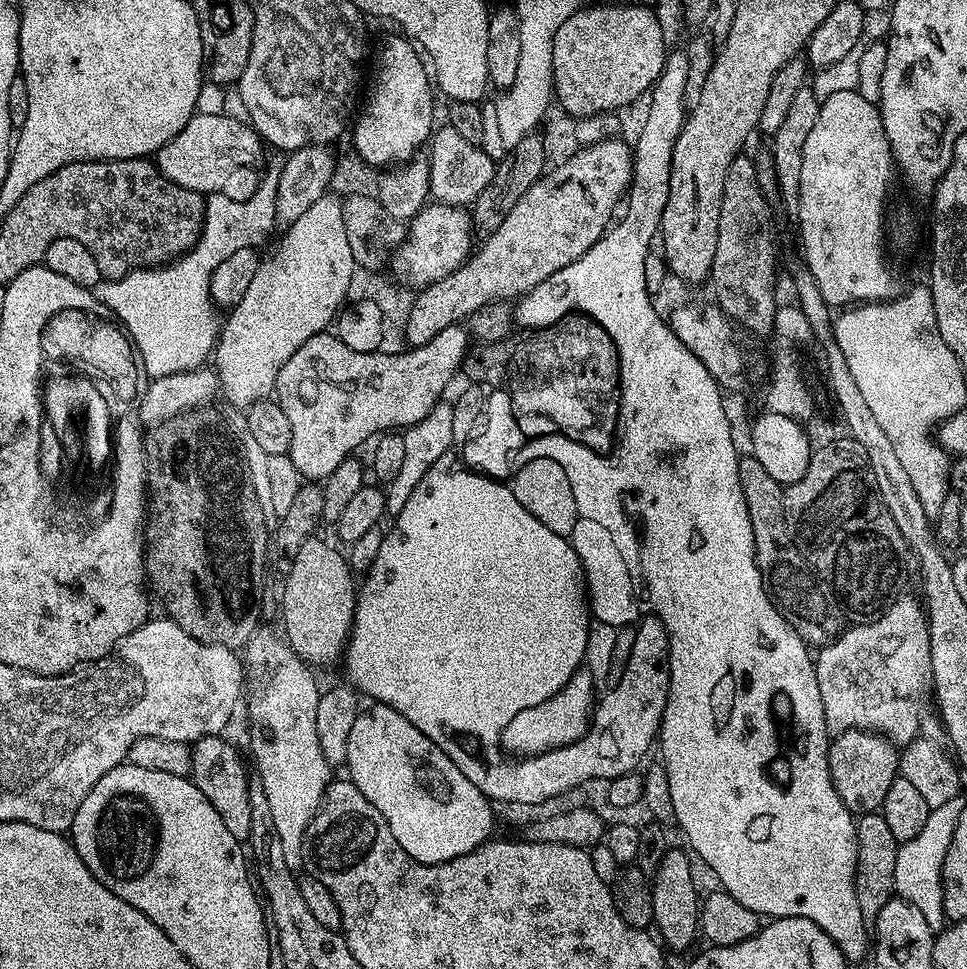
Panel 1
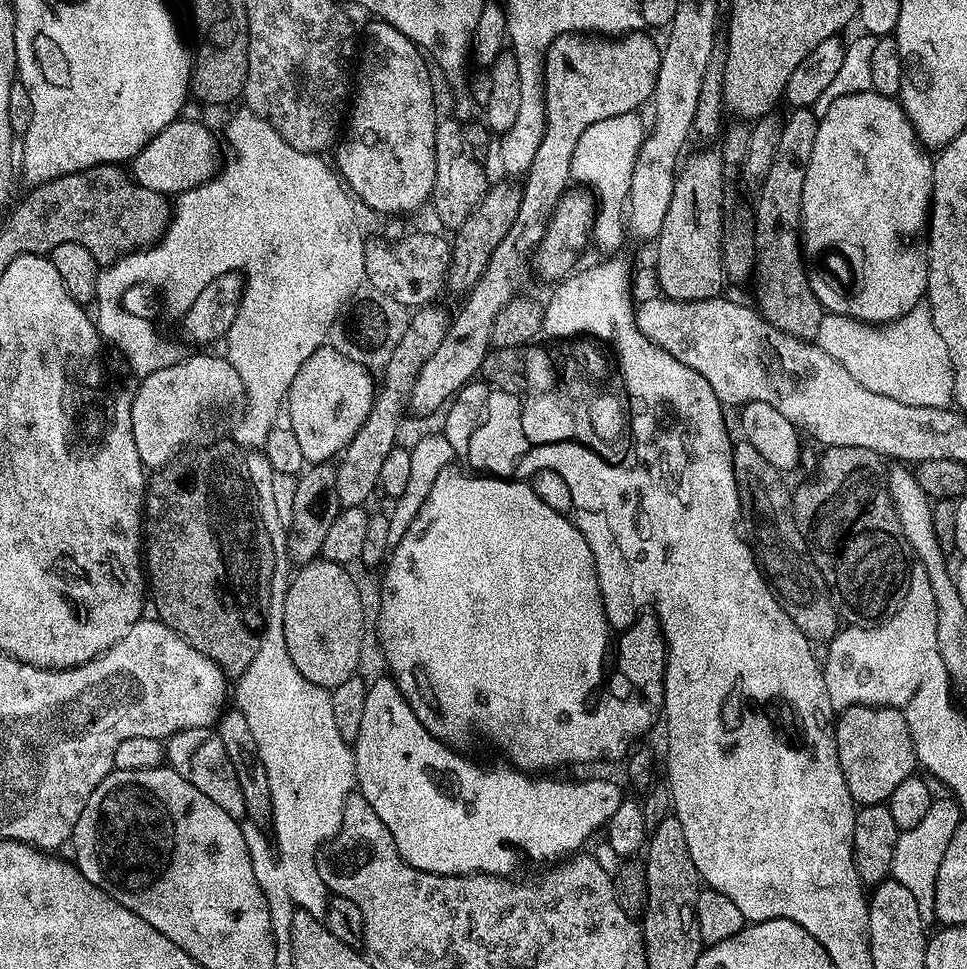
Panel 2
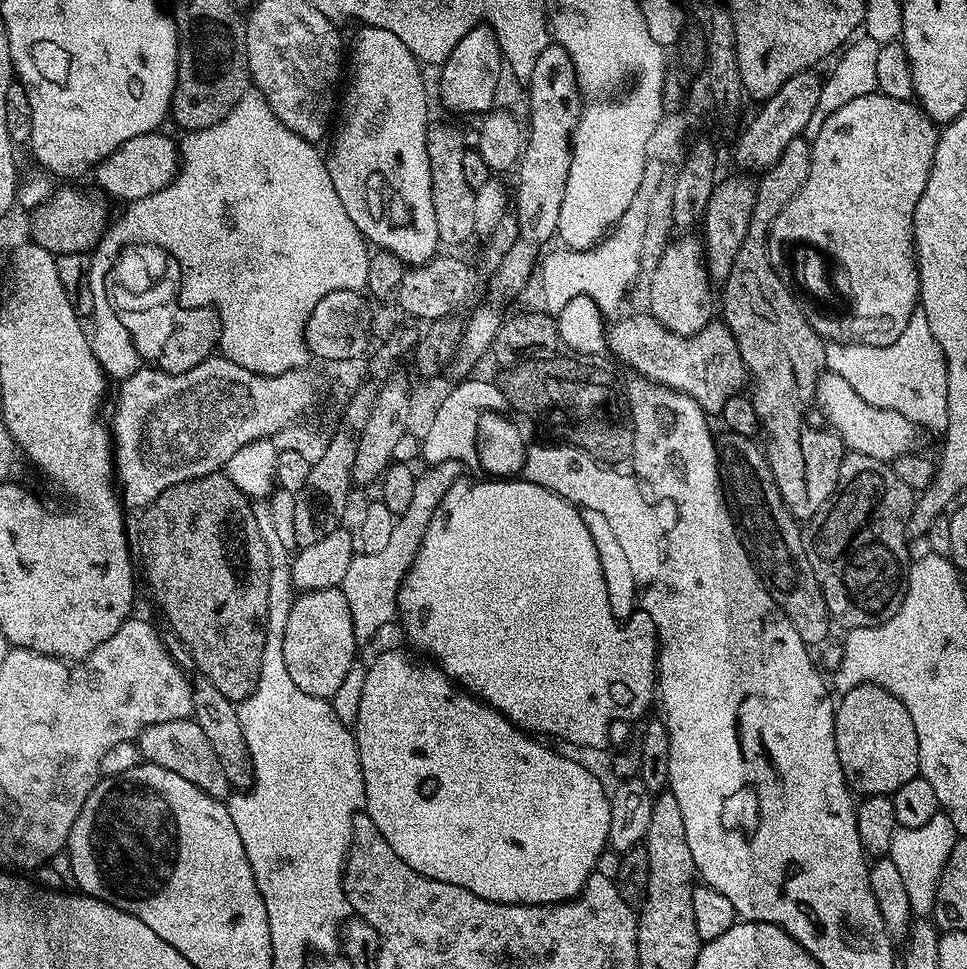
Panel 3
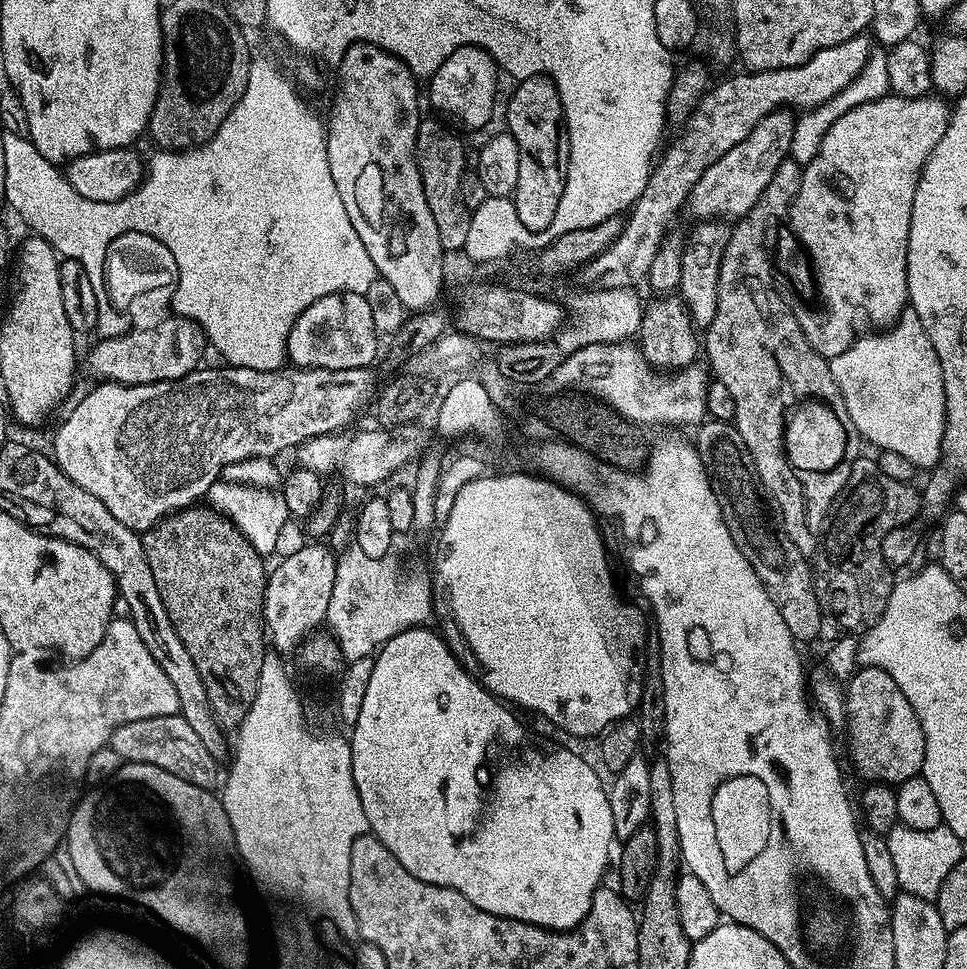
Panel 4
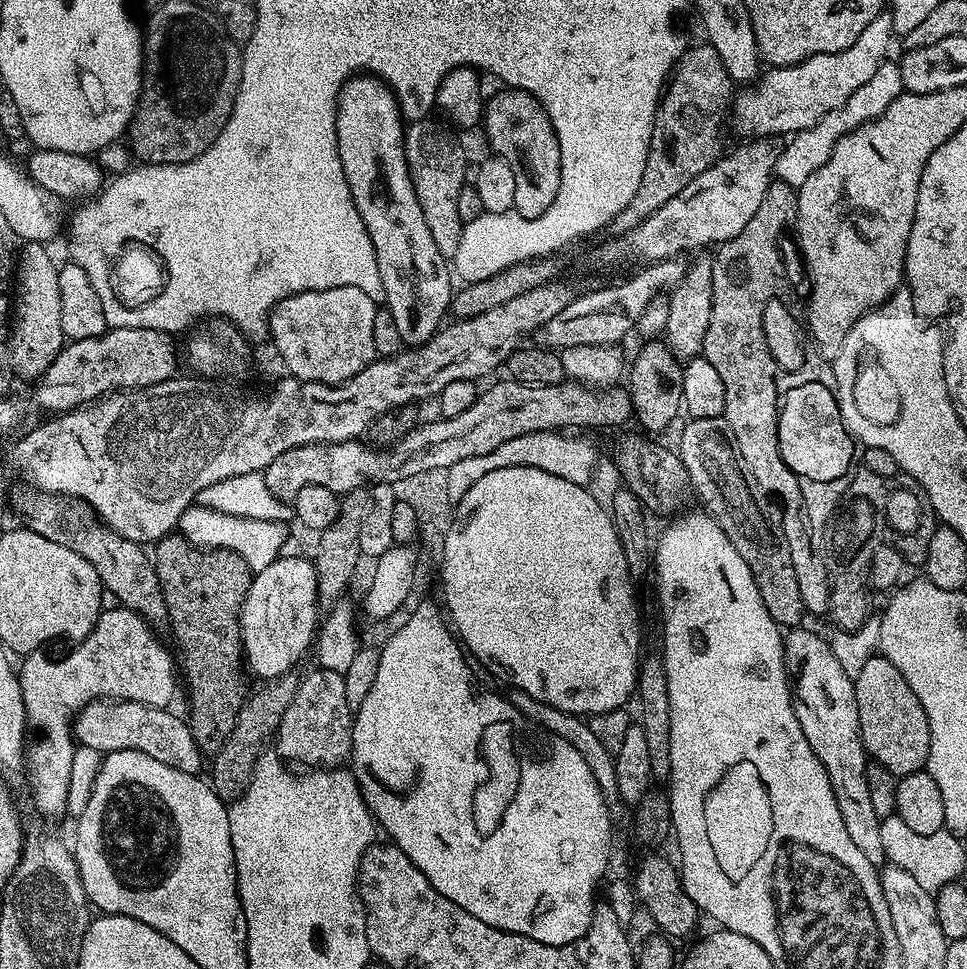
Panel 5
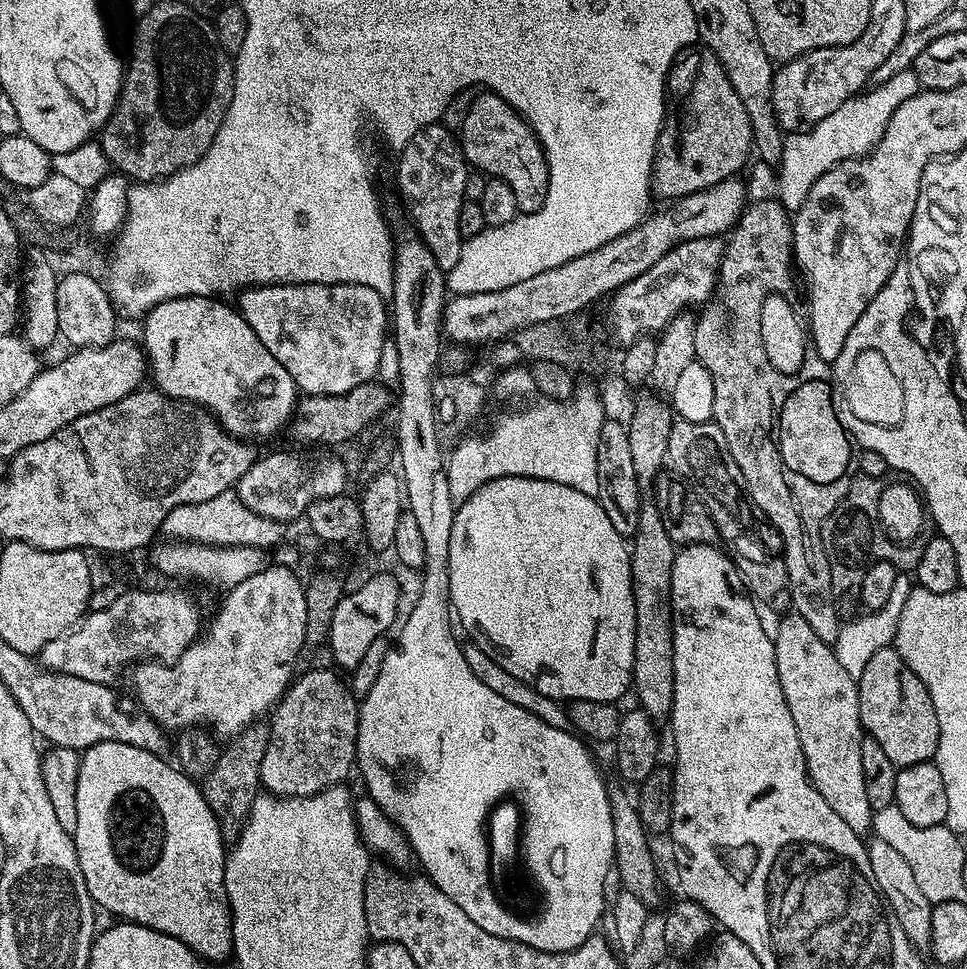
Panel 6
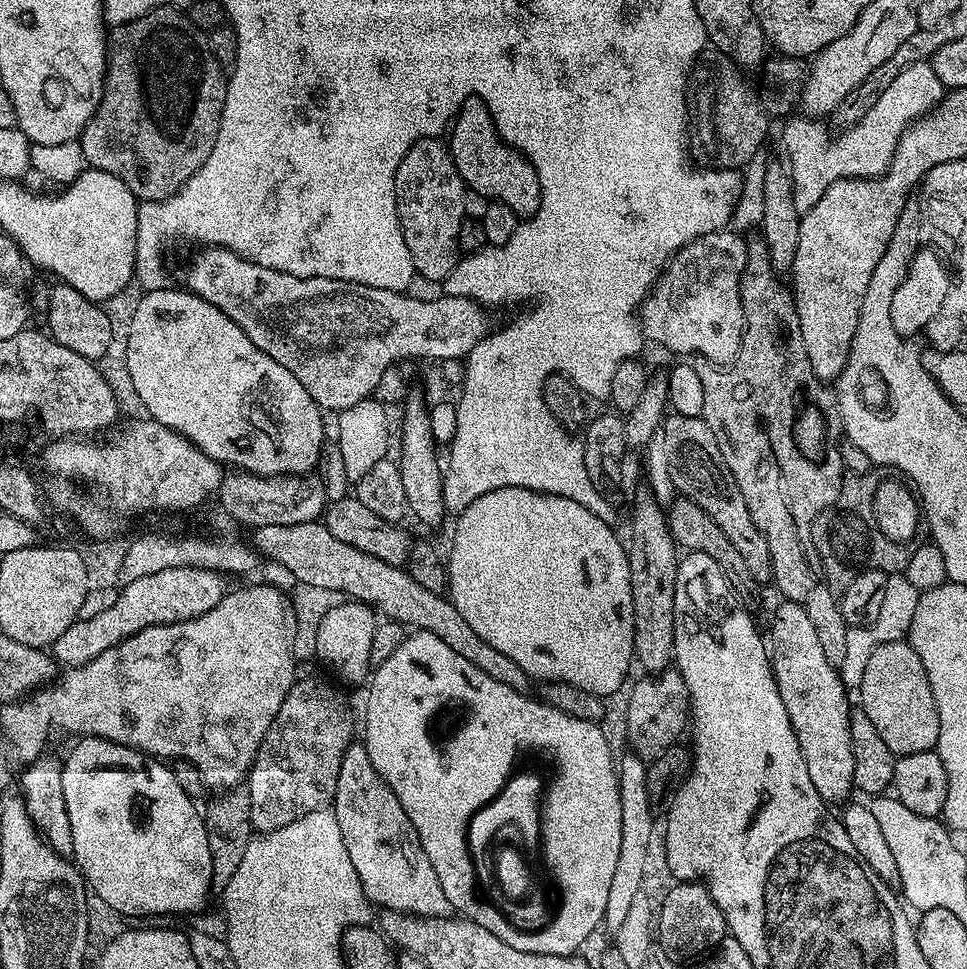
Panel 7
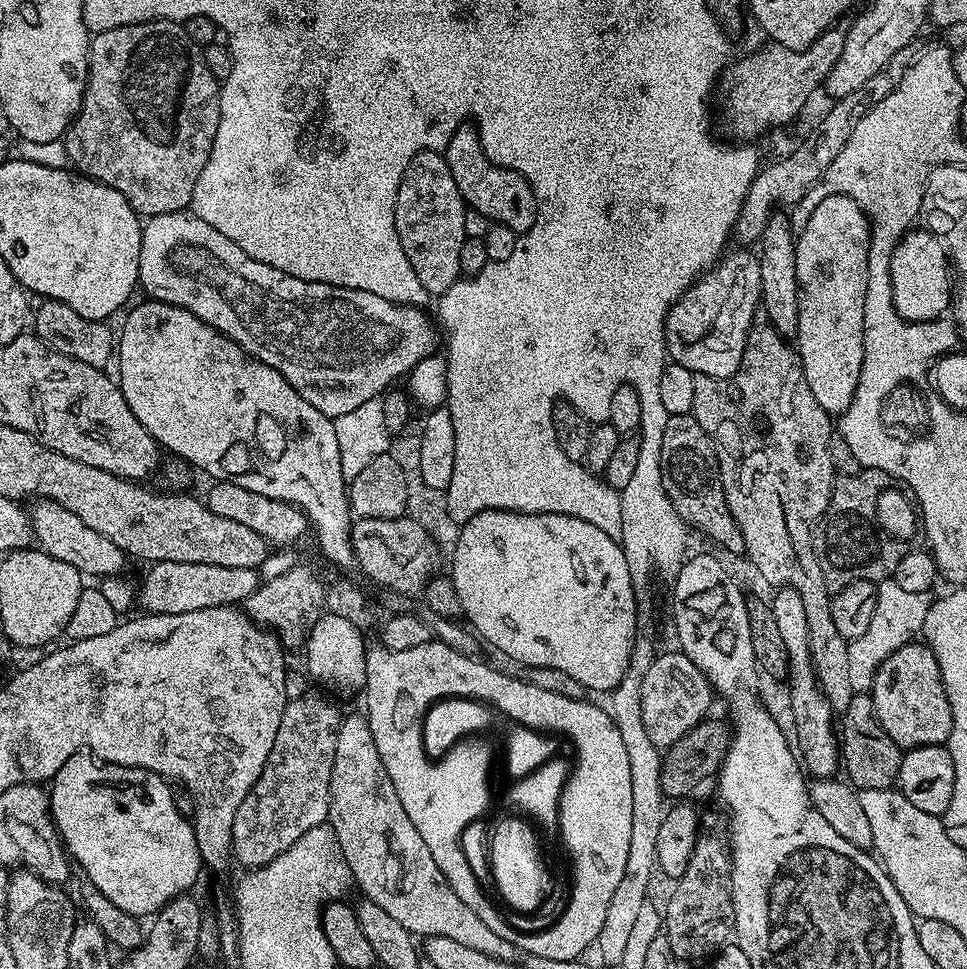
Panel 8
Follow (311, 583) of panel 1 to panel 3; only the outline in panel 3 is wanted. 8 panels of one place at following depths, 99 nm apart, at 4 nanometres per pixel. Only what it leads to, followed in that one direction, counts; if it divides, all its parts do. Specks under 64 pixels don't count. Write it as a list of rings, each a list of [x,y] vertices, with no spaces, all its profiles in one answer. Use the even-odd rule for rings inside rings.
[[[339,587],[309,589],[295,597],[286,622],[283,654],[286,669],[302,693],[330,700],[357,661],[356,646],[352,614]]]

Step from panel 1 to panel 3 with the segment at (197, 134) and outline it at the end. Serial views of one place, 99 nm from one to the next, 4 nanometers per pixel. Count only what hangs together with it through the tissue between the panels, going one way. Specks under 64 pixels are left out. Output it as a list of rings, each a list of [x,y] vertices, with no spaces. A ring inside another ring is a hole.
[[[163,131],[147,132],[130,142],[122,142],[114,154],[101,160],[94,169],[96,184],[101,193],[114,196],[123,202],[142,202],[150,194],[162,190],[176,177],[178,171],[178,144],[163,136]]]

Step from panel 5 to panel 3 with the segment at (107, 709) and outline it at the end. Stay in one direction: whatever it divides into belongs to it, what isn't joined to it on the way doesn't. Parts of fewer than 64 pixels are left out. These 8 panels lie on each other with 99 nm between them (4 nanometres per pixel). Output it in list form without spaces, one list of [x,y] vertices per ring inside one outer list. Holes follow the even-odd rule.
[[[175,720],[174,722],[158,722],[145,728],[138,737],[141,757],[147,763],[157,764],[166,770],[174,770],[174,774],[186,778],[186,782],[194,782],[206,794],[210,794],[216,800],[224,800],[227,792],[230,792],[230,785],[226,773],[222,771],[222,762],[218,762],[218,754],[214,754],[214,746],[210,746],[210,738],[202,734],[202,726],[198,726],[195,720]]]

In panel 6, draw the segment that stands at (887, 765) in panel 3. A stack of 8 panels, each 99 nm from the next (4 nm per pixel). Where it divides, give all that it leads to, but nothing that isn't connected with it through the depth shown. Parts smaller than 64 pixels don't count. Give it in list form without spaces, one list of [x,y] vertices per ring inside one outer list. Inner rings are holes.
[[[895,647],[877,648],[874,658],[864,664],[856,689],[860,703],[860,724],[865,733],[886,753],[886,758],[894,762],[896,769],[929,763],[938,750],[938,714],[934,714],[934,702],[930,702],[930,694],[926,686],[922,686],[922,678],[914,674],[902,662]]]

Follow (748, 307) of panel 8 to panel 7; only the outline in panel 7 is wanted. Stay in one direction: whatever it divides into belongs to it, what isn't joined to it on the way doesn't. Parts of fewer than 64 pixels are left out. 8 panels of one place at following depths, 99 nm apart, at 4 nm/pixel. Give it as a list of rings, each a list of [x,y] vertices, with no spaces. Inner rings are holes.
[[[721,230],[719,232],[711,232],[710,234],[702,234],[698,238],[691,240],[685,248],[680,249],[671,260],[668,261],[665,269],[660,274],[660,279],[656,281],[651,292],[644,297],[643,304],[638,309],[638,323],[642,329],[643,335],[648,336],[656,344],[661,344],[664,348],[669,348],[672,352],[688,352],[687,354],[695,354],[697,356],[705,356],[711,364],[727,366],[736,359],[736,355],[740,352],[740,343],[744,340],[744,311],[742,310],[742,298],[740,297],[740,279],[746,270],[746,262],[748,261],[748,246],[745,237],[740,237],[739,231]]]

